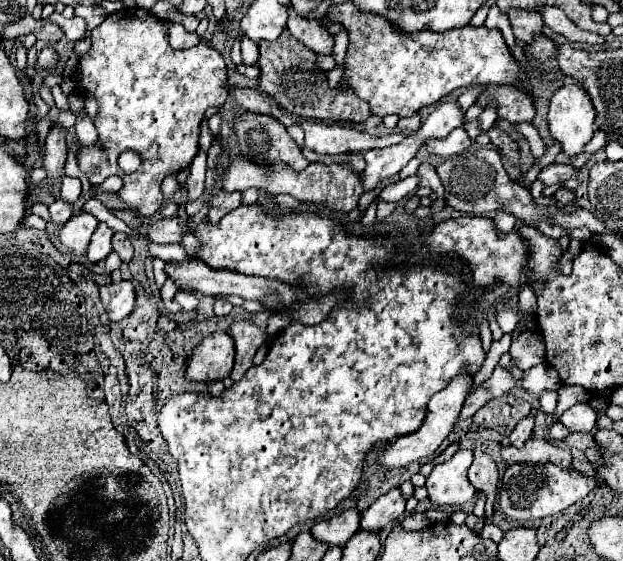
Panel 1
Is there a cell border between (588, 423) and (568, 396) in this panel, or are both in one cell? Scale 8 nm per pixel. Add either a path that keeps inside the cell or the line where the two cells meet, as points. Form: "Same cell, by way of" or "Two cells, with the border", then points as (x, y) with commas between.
Two cells, with the border (558, 421), (559, 417), (563, 415), (563, 413), (567, 409), (569, 409), (569, 407), (572, 407), (577, 403), (588, 404)

